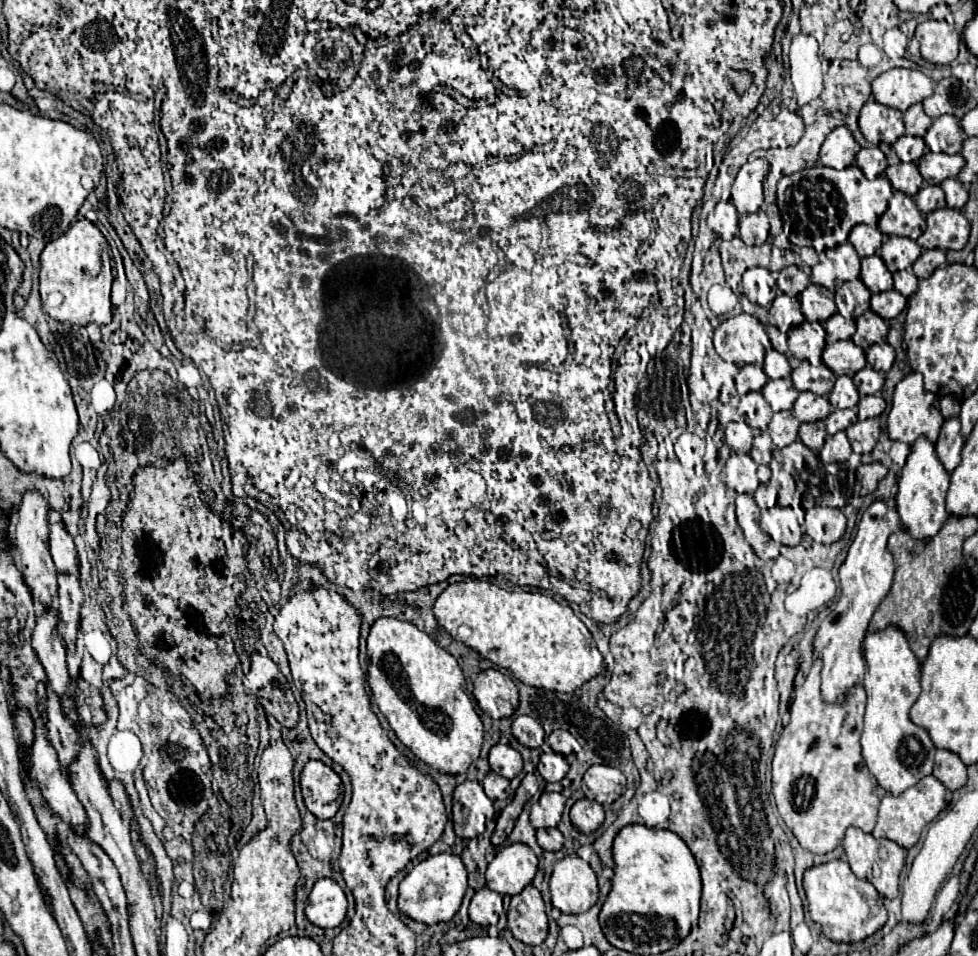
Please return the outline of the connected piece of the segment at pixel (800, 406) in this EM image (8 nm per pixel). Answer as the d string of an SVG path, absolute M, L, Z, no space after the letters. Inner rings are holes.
M804 391L800 393L800 397L796 399L794 407L792 407L792 413L798 421L820 421L820 419L826 419L830 413L832 413L832 405L828 403L826 397L822 395L816 395L816 393L810 393L810 391Z

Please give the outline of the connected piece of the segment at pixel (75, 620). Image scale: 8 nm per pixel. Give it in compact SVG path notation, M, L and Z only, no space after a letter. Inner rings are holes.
M58 575L58 633L70 653L76 653L76 629L80 623L82 589L76 575Z

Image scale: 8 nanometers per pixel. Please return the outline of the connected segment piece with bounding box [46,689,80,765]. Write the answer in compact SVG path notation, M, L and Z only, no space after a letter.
M52 689L46 695L48 695L46 697L46 739L50 741L50 745L54 745L60 765L70 765L80 749L76 729L74 725L70 725L70 721L66 721L66 717L62 717L62 705L58 701L58 695Z

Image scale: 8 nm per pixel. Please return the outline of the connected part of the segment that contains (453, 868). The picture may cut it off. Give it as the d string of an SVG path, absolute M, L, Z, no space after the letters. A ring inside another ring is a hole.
M450 853L432 855L422 863L418 863L400 883L398 909L402 911L402 915L426 925L450 921L460 909L462 897L466 893L466 879L468 879L468 873L460 857Z

